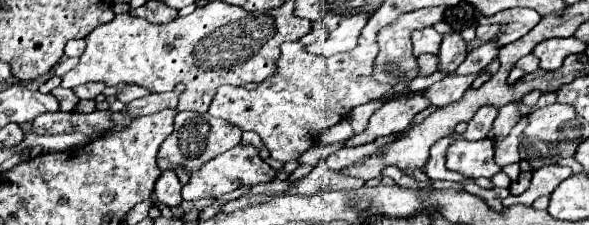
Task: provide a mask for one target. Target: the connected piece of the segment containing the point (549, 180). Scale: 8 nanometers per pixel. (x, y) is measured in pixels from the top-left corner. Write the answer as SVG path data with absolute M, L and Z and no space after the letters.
M546 165L538 171L534 171L532 183L528 187L528 191L524 191L522 195L508 195L502 203L504 207L522 203L522 205L532 205L538 197L542 195L552 195L552 191L572 175L570 167L562 167L562 165Z

